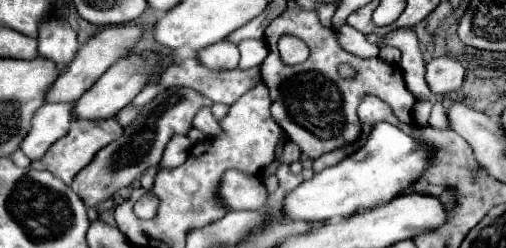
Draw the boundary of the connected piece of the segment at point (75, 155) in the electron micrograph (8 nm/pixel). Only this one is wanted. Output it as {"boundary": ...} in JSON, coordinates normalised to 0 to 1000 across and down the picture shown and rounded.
{"boundary":[[[156,476],[156,484],[144,484],[136,540],[132,540],[128,556],[117,556],[117,565],[93,605],[93,621],[89,621],[81,645],[65,653],[61,669],[73,677],[73,685],[97,685],[97,694],[105,694],[105,710],[113,710],[113,718],[125,726],[128,742],[140,742],[140,726],[148,718],[148,702],[152,702],[156,685],[164,685],[204,589],[211,589],[211,581],[223,573],[223,565],[231,565],[239,540],[243,540],[243,532],[239,532],[239,500],[235,500],[227,476],[200,484],[200,492],[168,492],[168,484],[160,484],[160,476]]]}

